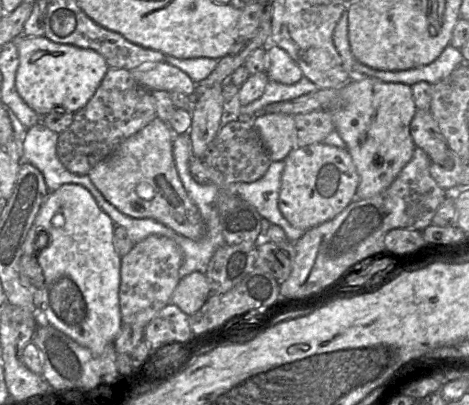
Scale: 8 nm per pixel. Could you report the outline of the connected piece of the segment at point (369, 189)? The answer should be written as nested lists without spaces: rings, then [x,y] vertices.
[[[357,77],[334,89],[338,89],[336,105],[325,111],[331,112],[334,128],[345,142],[359,175],[354,200],[371,198],[392,184],[416,147],[410,135],[410,123],[417,110],[411,86]]]

